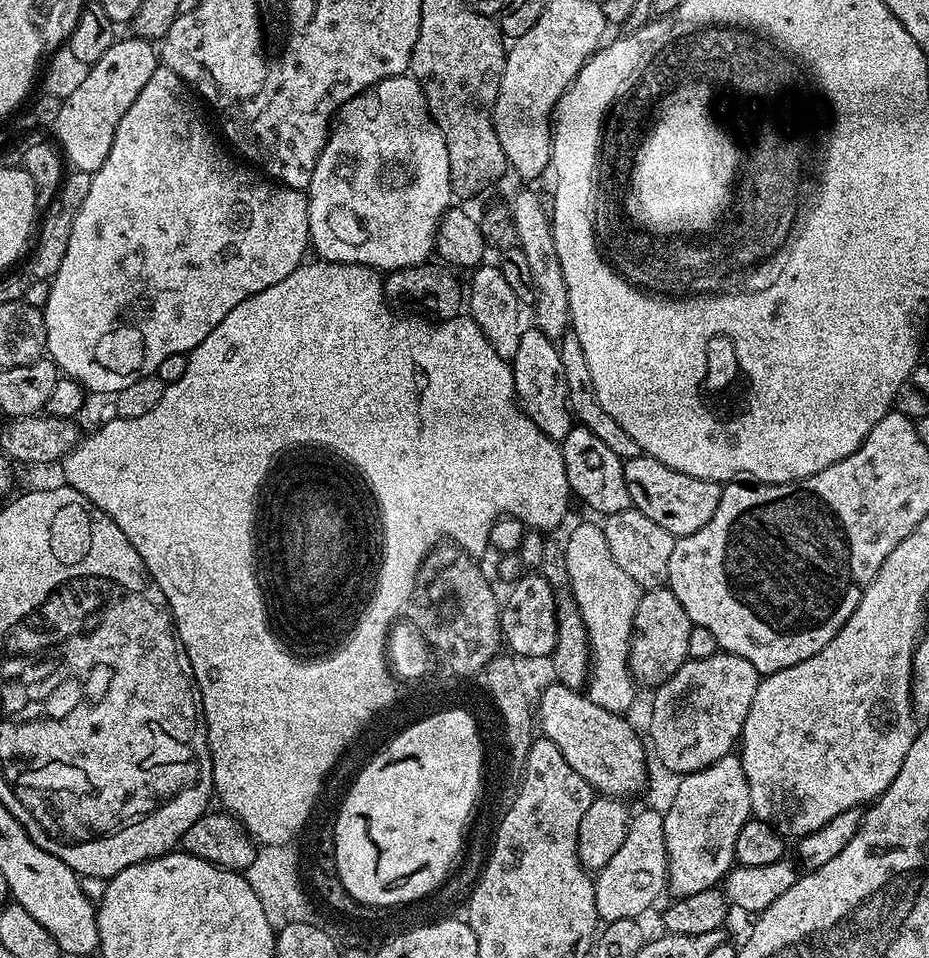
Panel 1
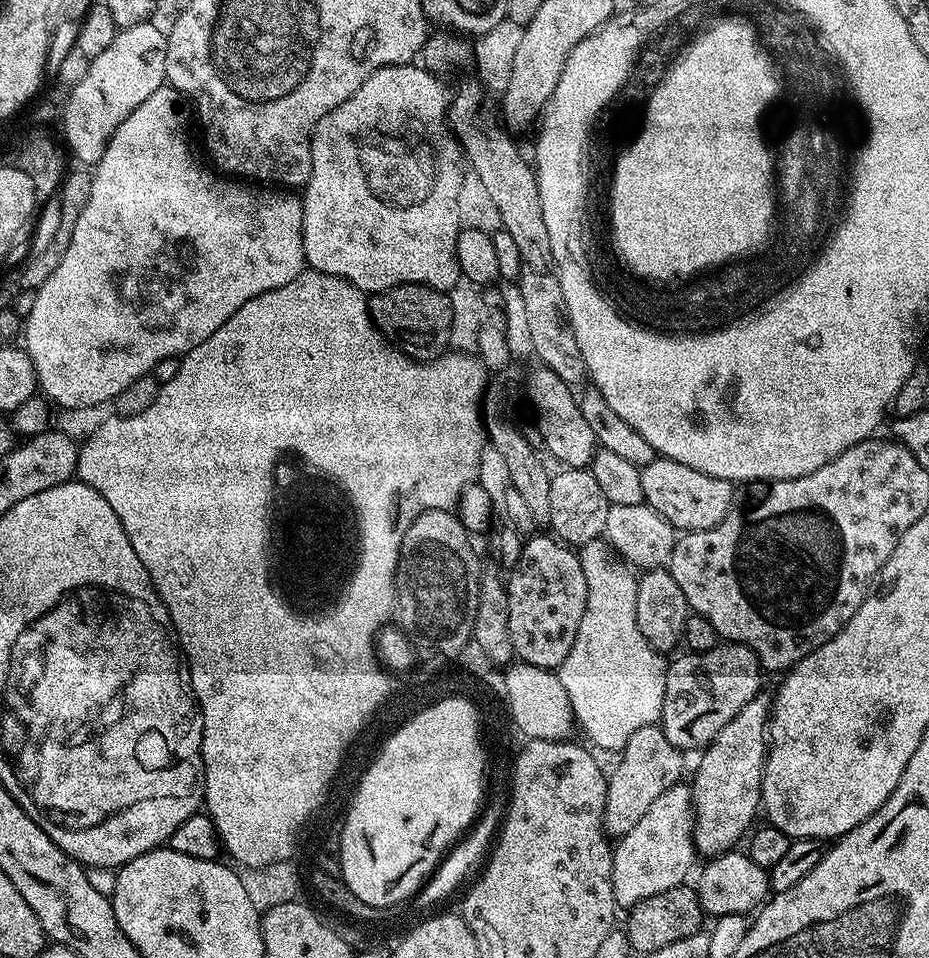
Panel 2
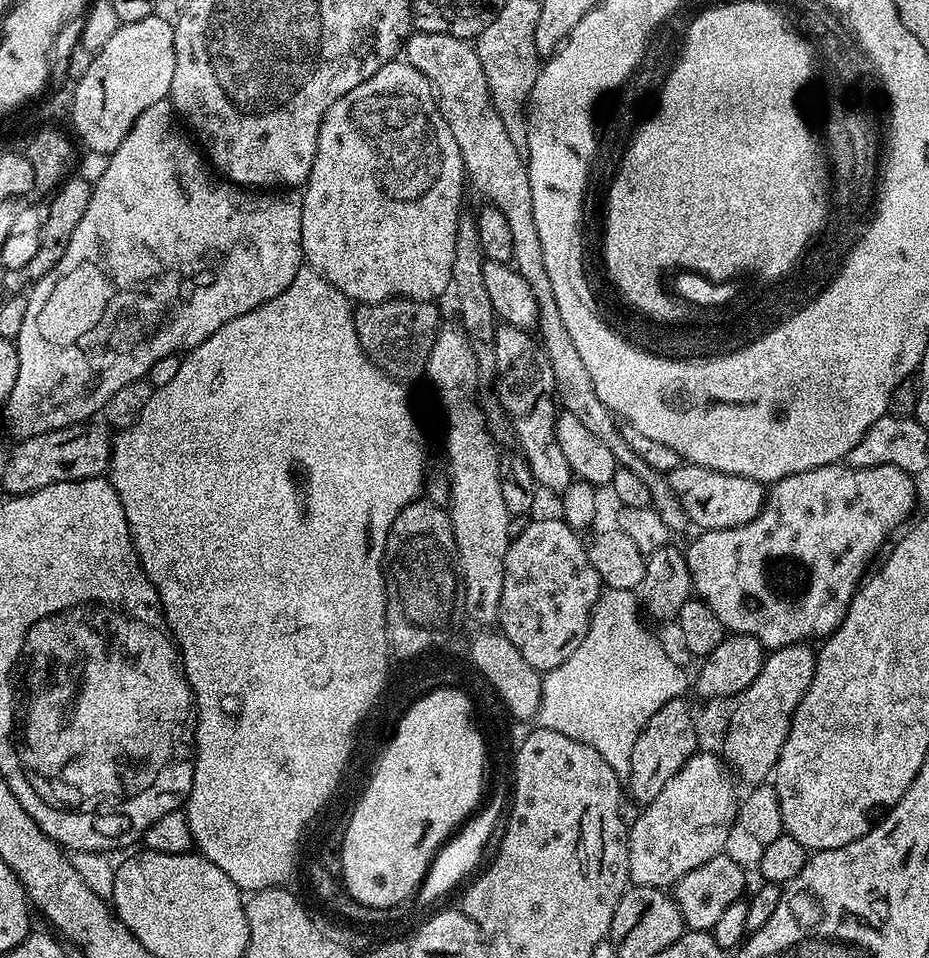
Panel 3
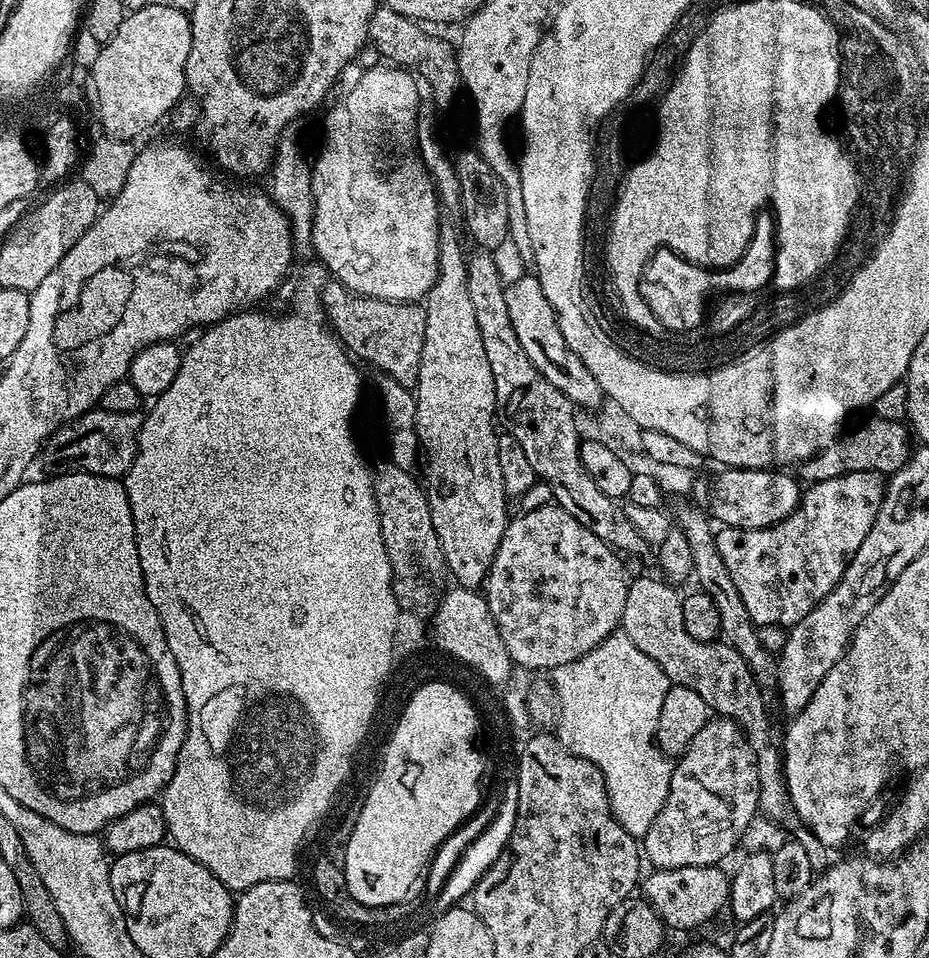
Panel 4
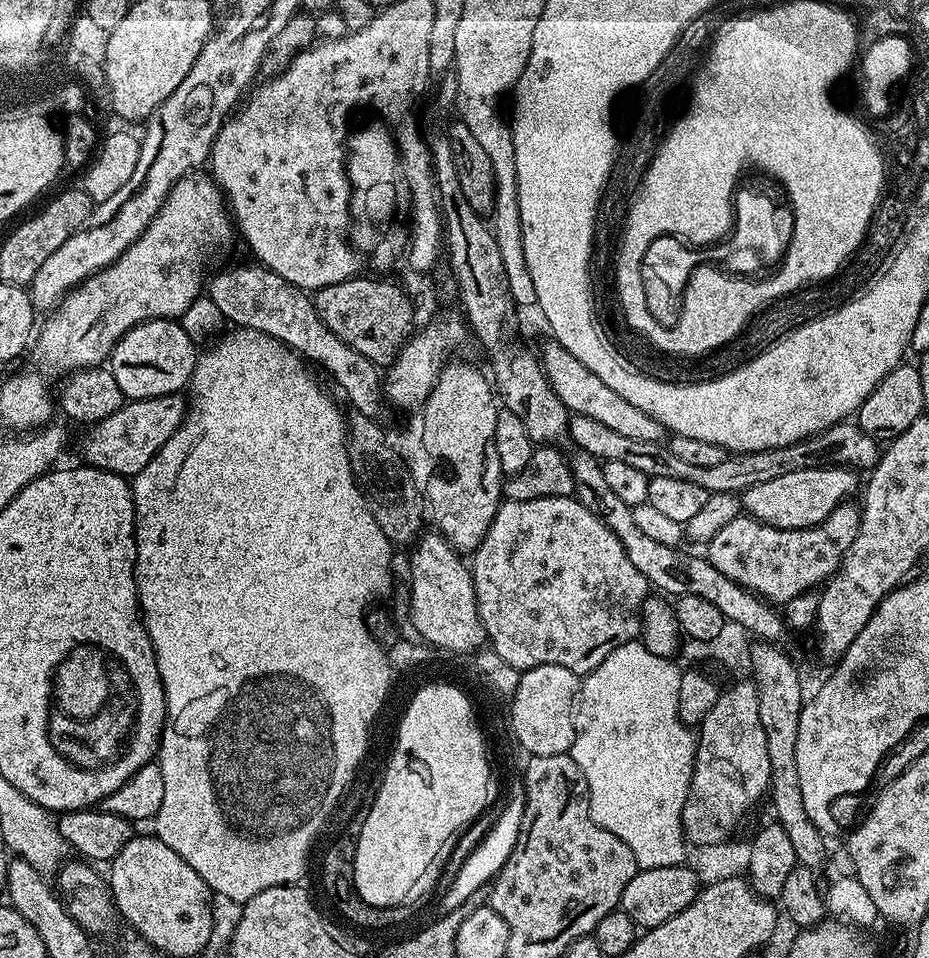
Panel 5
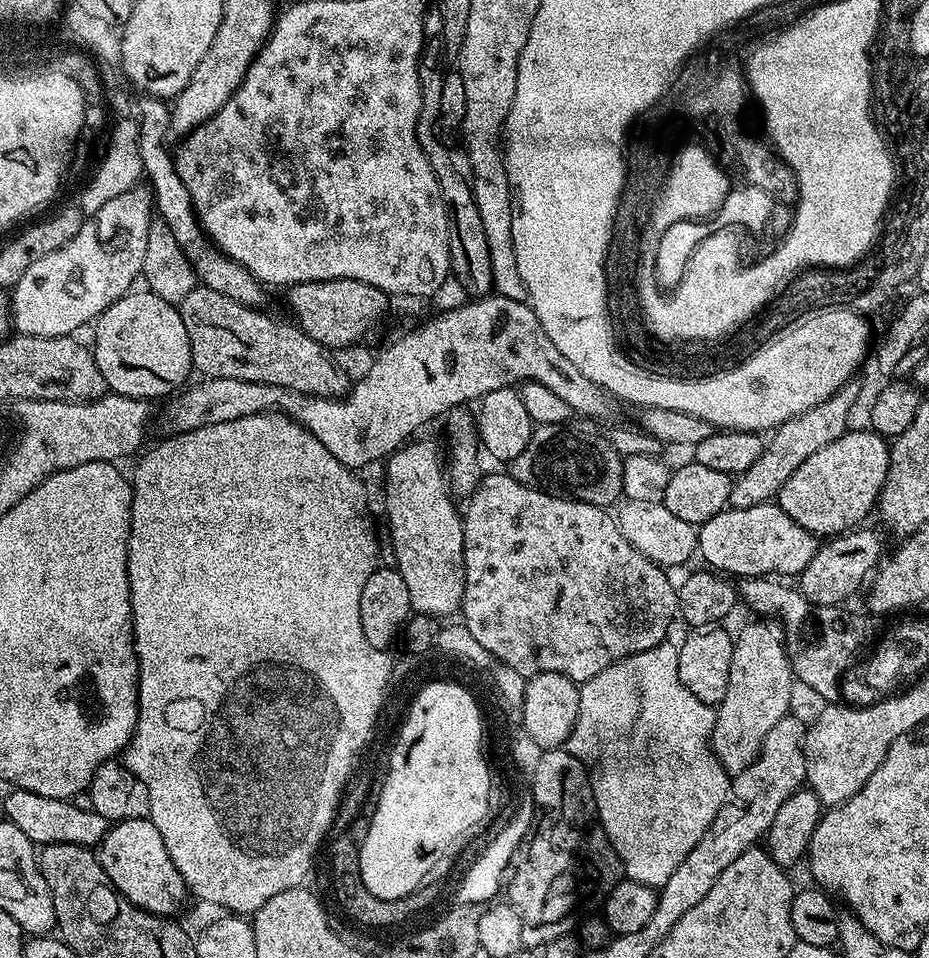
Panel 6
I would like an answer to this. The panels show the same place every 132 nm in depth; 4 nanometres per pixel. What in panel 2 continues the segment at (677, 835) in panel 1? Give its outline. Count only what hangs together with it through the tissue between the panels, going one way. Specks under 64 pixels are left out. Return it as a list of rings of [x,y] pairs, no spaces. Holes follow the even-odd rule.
[[[762,690],[754,698],[750,698],[750,702],[746,702],[746,706],[742,706],[742,710],[738,710],[738,714],[734,714],[734,718],[730,718],[730,722],[726,722],[722,730],[718,730],[715,740],[703,749],[701,756],[704,757],[696,768],[696,777],[690,780],[694,809],[692,843],[696,845],[701,857],[711,858],[719,856],[721,852],[733,851],[737,847],[736,842],[740,838],[742,840],[753,827],[752,819],[756,812],[758,816],[761,811],[760,787],[764,777],[764,758],[768,755],[768,722],[771,711],[772,696]]]

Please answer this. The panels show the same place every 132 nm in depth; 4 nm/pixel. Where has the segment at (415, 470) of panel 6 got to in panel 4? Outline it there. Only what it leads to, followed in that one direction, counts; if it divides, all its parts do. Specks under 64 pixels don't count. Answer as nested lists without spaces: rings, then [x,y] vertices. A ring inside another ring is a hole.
[[[466,588],[463,592],[452,592],[448,600],[440,608],[440,616],[431,624],[431,632],[440,636],[440,644],[448,648],[452,657],[460,660],[468,668],[479,668],[479,679],[489,680],[492,684],[504,686],[512,672],[512,659],[498,634],[498,626],[490,614],[488,601],[481,596],[468,596],[472,588]]]

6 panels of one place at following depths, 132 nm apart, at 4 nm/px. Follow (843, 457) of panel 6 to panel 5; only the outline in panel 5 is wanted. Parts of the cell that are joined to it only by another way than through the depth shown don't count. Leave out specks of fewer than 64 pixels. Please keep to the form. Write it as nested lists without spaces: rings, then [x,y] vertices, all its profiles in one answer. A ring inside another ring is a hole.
[[[803,468],[802,470],[794,470],[794,474],[782,474],[782,478],[774,478],[770,482],[762,482],[759,486],[750,486],[742,494],[742,508],[749,516],[753,516],[760,524],[768,524],[771,528],[785,528],[786,530],[798,530],[799,528],[812,528],[816,524],[821,524],[839,504],[845,503],[849,498],[855,497],[858,492],[858,484],[856,488],[857,473],[851,468]]]

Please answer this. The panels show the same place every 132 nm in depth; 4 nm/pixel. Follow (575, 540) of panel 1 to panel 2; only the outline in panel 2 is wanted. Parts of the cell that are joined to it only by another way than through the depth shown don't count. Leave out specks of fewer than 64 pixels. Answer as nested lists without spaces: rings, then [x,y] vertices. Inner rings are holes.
[[[600,538],[583,545],[578,555],[586,574],[586,610],[578,626],[578,638],[574,638],[570,654],[560,663],[558,675],[562,686],[566,686],[579,731],[581,728],[588,735],[587,743],[616,754],[630,742],[634,730],[659,721],[668,664],[638,630],[637,573],[613,558],[609,545]]]

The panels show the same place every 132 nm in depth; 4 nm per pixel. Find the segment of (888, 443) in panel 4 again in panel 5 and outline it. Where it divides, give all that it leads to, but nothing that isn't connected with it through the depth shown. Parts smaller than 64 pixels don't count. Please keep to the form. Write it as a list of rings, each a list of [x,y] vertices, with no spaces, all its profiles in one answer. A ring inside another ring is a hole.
[[[572,416],[569,419],[567,439],[573,440],[579,451],[590,454],[595,460],[622,462],[626,466],[634,466],[634,470],[642,470],[642,474],[650,478],[682,478],[686,482],[702,486],[709,494],[743,494],[750,486],[759,486],[762,482],[782,478],[782,474],[794,474],[794,470],[803,468],[871,470],[876,467],[876,461],[880,459],[882,451],[876,437],[863,432],[856,422],[835,424],[790,446],[730,454],[714,466],[693,466],[683,458],[675,456],[674,450],[670,450],[667,443],[638,442],[638,438],[626,438],[610,430],[610,426],[602,426],[602,422],[585,416]]]

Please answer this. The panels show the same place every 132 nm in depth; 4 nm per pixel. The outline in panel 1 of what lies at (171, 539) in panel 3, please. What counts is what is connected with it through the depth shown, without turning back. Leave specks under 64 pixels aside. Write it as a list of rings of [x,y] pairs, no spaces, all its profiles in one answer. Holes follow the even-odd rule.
[[[319,258],[313,261],[313,264],[301,264],[294,274],[286,274],[282,282],[266,286],[266,290],[246,298],[246,302],[238,302],[238,306],[234,306],[234,310],[230,310],[230,314],[222,318],[222,322],[218,322],[218,326],[214,326],[214,330],[210,330],[202,342],[198,342],[196,349],[187,353],[186,374],[182,374],[178,382],[165,387],[162,402],[158,402],[150,414],[142,414],[142,418],[111,418],[89,436],[87,433],[62,460],[63,483],[94,502],[94,506],[102,509],[116,523],[118,530],[130,538],[130,546],[138,550],[151,583],[153,580],[160,587],[165,600],[163,603],[172,617],[176,634],[196,675],[196,685],[204,707],[204,725],[208,731],[208,753],[212,759],[210,781],[215,799],[217,796],[224,803],[221,804],[223,811],[235,816],[257,845],[269,848],[278,846],[278,842],[289,841],[296,828],[300,828],[300,820],[304,820],[304,812],[308,812],[308,804],[312,804],[312,796],[316,796],[320,772],[328,768],[328,760],[336,756],[336,748],[340,748],[340,744],[344,744],[344,740],[356,732],[356,724],[360,724],[368,712],[380,708],[380,704],[388,700],[390,689],[384,676],[382,658],[384,628],[386,621],[392,620],[392,612],[400,608],[400,600],[404,600],[409,590],[415,588],[416,575],[425,556],[441,542],[451,542],[469,554],[489,551],[490,530],[501,516],[521,520],[532,530],[556,530],[568,512],[570,501],[566,466],[562,462],[559,443],[542,434],[522,411],[516,399],[511,363],[499,356],[470,315],[461,314],[439,322],[428,318],[407,320],[404,314],[397,314],[390,307],[384,296],[381,273],[375,268],[361,264],[332,264]],[[288,440],[308,440],[337,456],[343,456],[368,485],[376,502],[382,529],[380,570],[376,573],[376,586],[368,597],[368,603],[364,605],[347,639],[335,650],[315,658],[294,656],[281,644],[272,644],[272,636],[268,636],[268,628],[264,628],[264,612],[260,612],[260,596],[256,596],[256,583],[252,580],[252,551],[248,548],[252,492],[256,492],[256,484],[260,476],[264,476],[264,464],[268,464],[268,456],[272,456],[280,444],[288,444]]]

